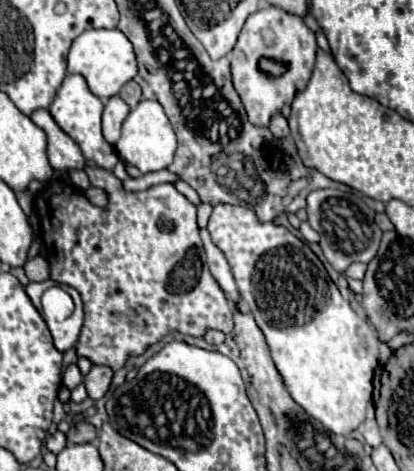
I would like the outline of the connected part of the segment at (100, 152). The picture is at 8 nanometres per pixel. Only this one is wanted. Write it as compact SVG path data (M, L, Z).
M66 74L60 90L54 96L54 102L48 108L48 112L52 114L56 124L80 146L80 150L88 162L94 162L98 168L104 168L104 170L114 170L114 166L118 162L118 154L116 154L114 146L108 144L102 136L102 128L100 128L102 110L104 110L102 100L90 92L84 76L80 76L80 74Z

